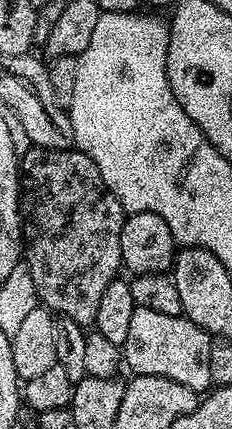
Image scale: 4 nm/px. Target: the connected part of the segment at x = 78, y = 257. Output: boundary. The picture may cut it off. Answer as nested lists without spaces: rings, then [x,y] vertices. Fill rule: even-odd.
[[[32,146],[29,147],[25,156],[19,157],[19,162],[22,173],[20,177],[20,202],[23,215],[27,217],[22,224],[22,236],[26,241],[26,263],[30,275],[34,278],[37,301],[55,313],[57,317],[65,316],[85,326],[95,325],[98,318],[98,305],[100,305],[102,294],[106,291],[106,286],[110,286],[110,282],[117,279],[122,272],[120,259],[122,258],[122,226],[126,219],[124,208],[106,186],[106,182],[102,182],[102,174],[98,170],[98,166],[94,166],[94,162],[84,152],[72,148],[37,148]]]

